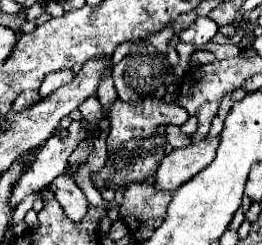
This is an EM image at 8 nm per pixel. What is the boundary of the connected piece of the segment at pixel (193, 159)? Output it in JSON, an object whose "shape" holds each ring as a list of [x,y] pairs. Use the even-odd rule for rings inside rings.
{"shape":[[[219,138],[201,140],[167,154],[155,172],[155,190],[177,190],[177,186],[181,186],[211,164],[211,160],[215,158],[217,144]]]}

